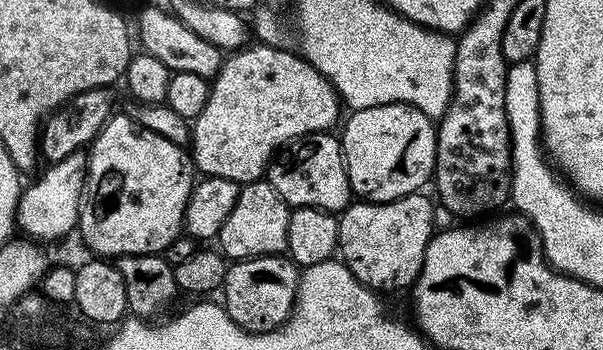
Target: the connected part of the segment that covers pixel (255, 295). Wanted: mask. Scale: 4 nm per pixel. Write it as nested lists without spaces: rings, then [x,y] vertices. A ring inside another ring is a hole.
[[[255,256],[253,260],[229,263],[224,276],[222,303],[230,318],[248,332],[272,332],[281,328],[292,314],[296,304],[297,265],[291,259],[279,256]]]

